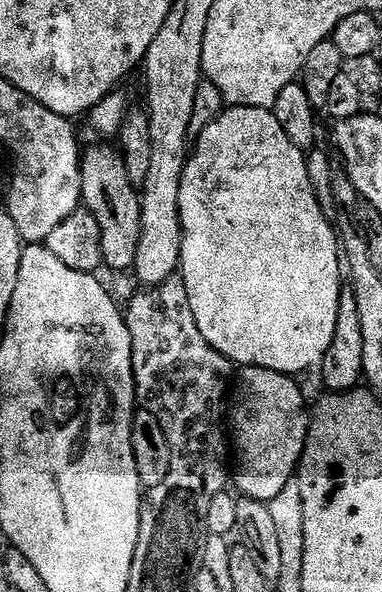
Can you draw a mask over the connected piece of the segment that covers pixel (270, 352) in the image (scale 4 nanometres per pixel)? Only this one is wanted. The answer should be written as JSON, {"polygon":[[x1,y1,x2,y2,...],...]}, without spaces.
{"polygon":[[235,105,226,108,199,136,191,149,191,156,185,163,179,193,181,211,181,263,179,276,187,283,187,296,191,299,191,311,195,311,195,323,203,331,203,339,215,351,219,351,237,367,263,367,271,371,298,375,304,369,320,366,327,347,335,335,335,319,341,302,343,288,343,253,339,248,339,234,334,222,324,217,317,191,308,179,306,154,291,139,279,123,272,109,243,107]]}

